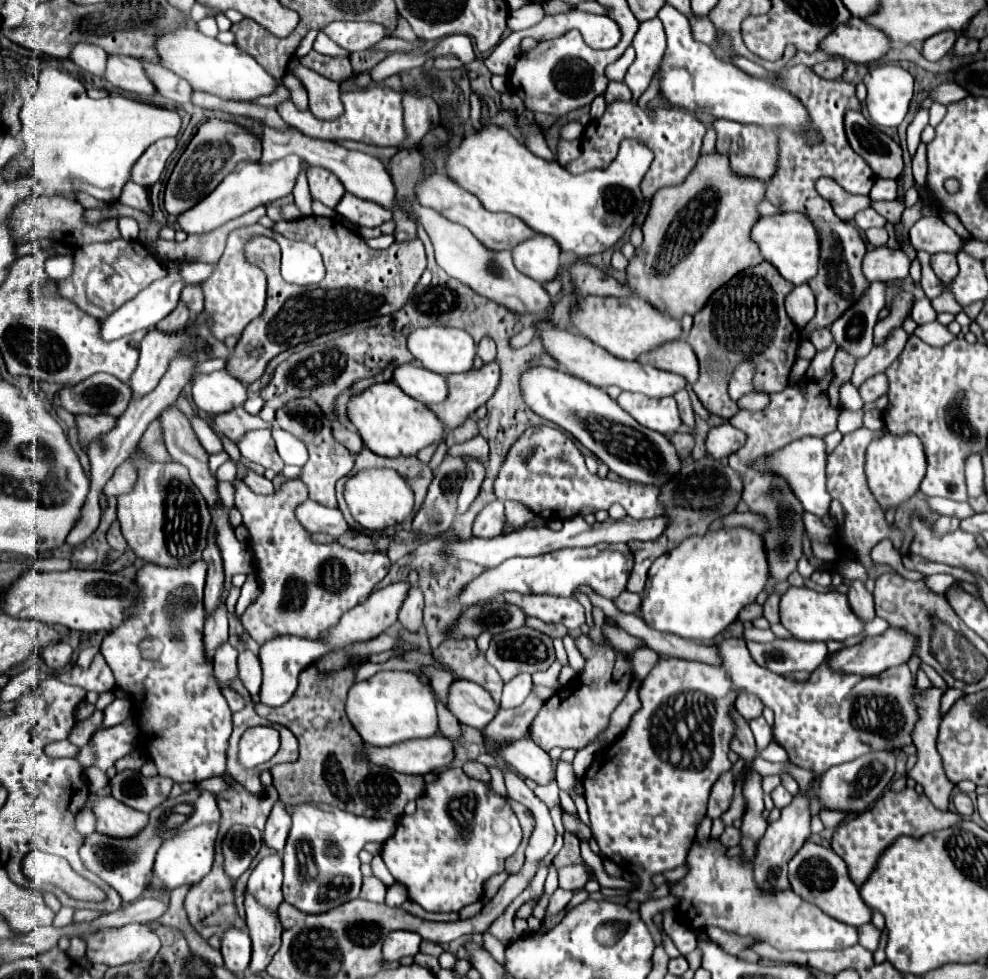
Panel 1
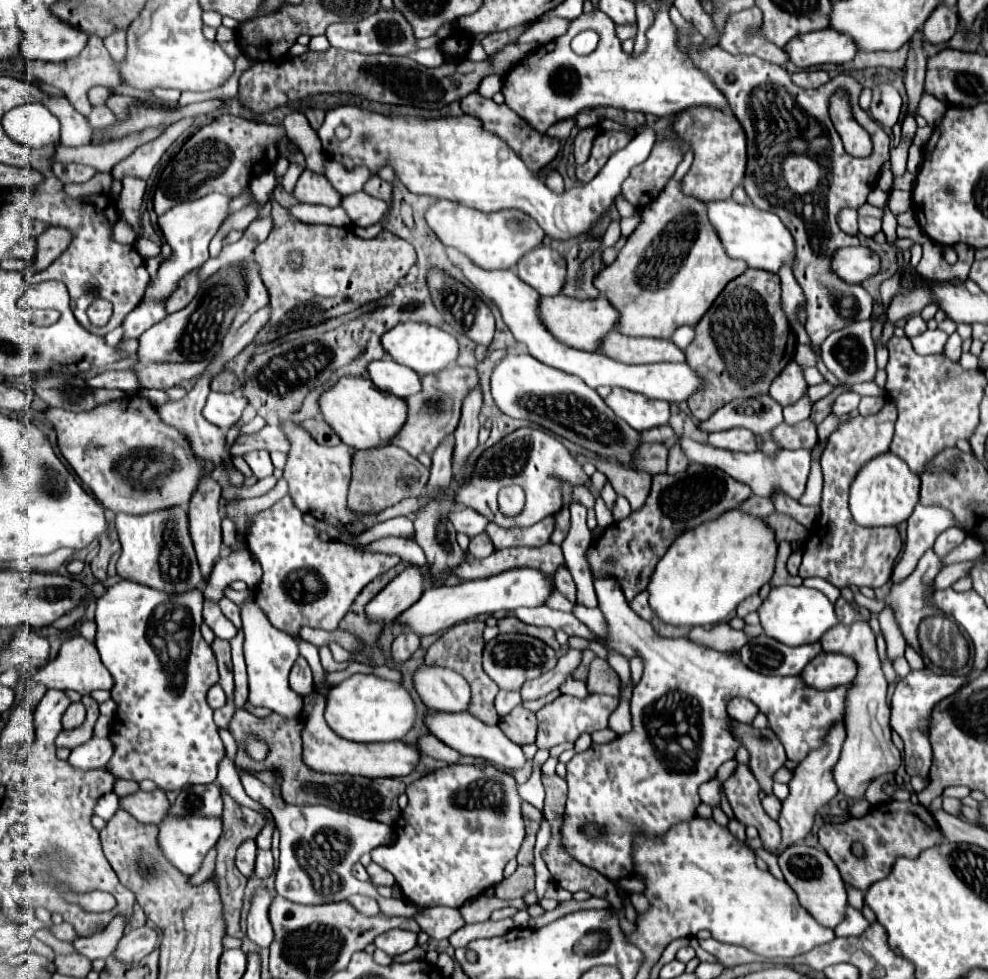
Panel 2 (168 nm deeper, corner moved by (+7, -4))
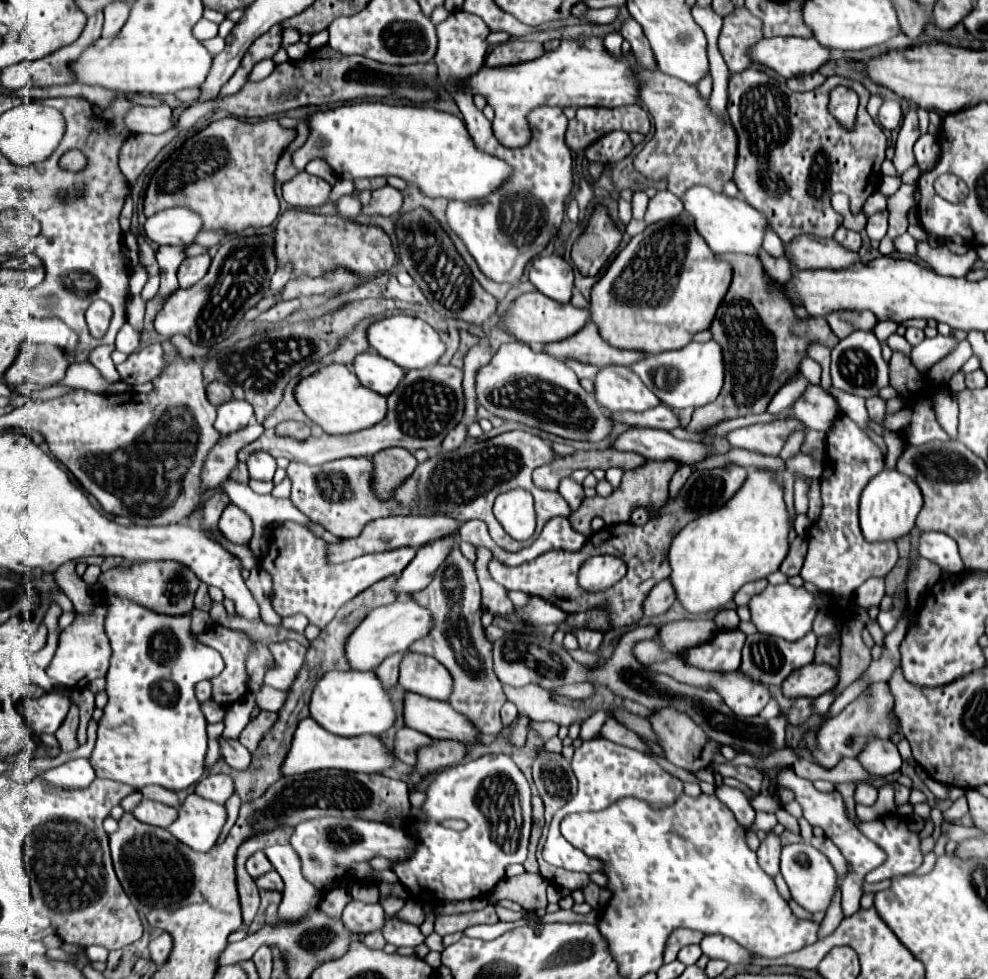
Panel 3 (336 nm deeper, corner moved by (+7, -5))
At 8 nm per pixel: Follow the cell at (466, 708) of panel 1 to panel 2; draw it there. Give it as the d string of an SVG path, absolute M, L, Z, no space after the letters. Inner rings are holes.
M423 663L413 673L413 687L429 709L447 713L467 711L471 691L467 681L453 669Z

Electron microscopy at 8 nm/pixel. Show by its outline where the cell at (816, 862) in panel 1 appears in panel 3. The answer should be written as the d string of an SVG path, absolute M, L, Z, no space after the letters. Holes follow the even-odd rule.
M789 844L783 846L781 852L781 874L789 886L789 892L793 896L793 900L803 906L807 912L815 914L815 912L825 912L837 892L837 874L831 866L831 862L827 860L825 854L821 854L817 848L813 848L811 844Z

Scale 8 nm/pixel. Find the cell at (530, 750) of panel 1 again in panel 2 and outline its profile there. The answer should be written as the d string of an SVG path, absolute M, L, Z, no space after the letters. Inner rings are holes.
M429 711L425 715L423 723L425 723L425 727L429 729L431 735L435 735L437 739L441 739L445 745L453 747L461 755L481 757L481 759L485 759L485 761L489 761L489 763L493 763L495 767L501 767L501 769L519 769L525 763L525 755L523 755L523 751L521 751L521 747L517 743L507 739L505 733L499 727L485 725L483 721L469 715L467 711L463 711L463 713Z

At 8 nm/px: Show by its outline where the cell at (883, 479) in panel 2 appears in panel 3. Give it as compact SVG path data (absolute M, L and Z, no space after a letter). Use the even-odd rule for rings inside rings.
M897 468L881 470L877 476L867 482L859 500L859 520L863 536L869 542L875 540L897 540L903 534L909 534L915 526L915 518L923 506L923 496L919 486Z

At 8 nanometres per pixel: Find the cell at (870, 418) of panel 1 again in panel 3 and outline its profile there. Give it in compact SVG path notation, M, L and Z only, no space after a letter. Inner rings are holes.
M873 396L871 400L867 400L867 412L869 412L871 420L881 424L885 418L885 400L879 396Z

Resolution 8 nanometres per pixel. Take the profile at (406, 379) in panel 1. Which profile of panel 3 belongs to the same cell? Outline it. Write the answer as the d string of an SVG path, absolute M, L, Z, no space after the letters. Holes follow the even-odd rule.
M377 352L359 354L353 362L353 368L365 388L373 392L377 390L377 394L383 396L389 396L401 384L401 378L405 378L403 368L389 362L387 358L381 358Z

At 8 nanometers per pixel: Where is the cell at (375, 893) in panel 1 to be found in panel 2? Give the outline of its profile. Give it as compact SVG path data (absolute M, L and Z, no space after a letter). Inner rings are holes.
M353 895L353 897L349 897L347 901L349 901L359 913L363 913L363 915L367 915L367 917L373 917L373 915L379 913L379 905L377 905L377 901L373 901L371 897Z

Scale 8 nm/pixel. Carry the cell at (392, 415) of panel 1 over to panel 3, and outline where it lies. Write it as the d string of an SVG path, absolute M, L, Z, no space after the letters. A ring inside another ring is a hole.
M331 364L321 372L301 380L301 384L295 388L295 398L303 412L327 434L353 434L357 430L375 426L387 414L387 398L361 386L353 370L341 364Z

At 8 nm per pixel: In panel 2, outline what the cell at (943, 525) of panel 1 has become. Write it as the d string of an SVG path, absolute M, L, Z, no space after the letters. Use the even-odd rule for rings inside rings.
M929 551L925 557L921 557L917 569L899 585L893 585L887 595L887 605L895 609L895 617L901 625L901 631L905 635L908 645L916 651L920 650L918 628L923 619L936 615L937 609L933 609L931 599L925 601L927 583L931 583L941 569L941 559Z

